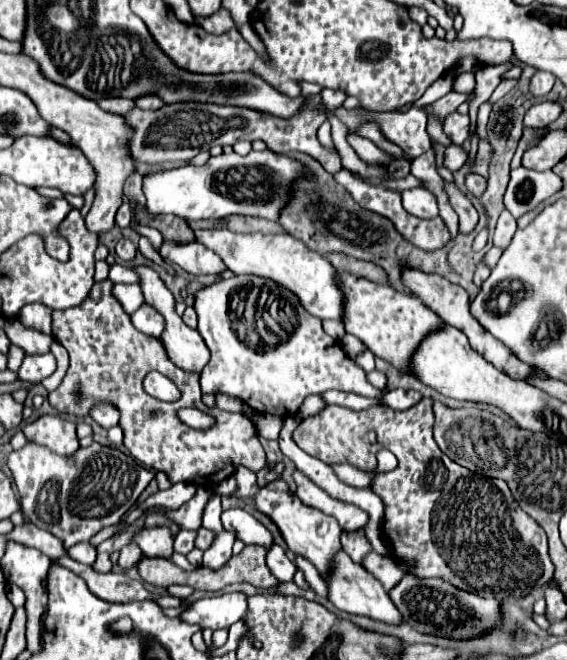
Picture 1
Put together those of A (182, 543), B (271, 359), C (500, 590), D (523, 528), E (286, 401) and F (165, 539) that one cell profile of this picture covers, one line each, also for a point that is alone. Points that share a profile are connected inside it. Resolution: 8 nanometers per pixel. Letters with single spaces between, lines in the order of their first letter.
A
B E
C D
F

